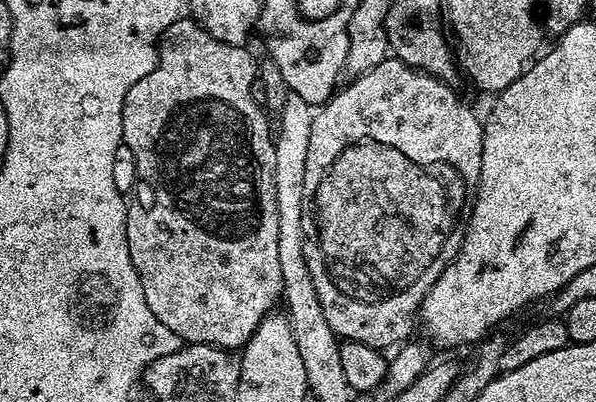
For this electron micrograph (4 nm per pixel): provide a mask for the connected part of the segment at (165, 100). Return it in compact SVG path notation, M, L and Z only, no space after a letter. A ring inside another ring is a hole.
M191 16L177 20L177 24L165 31L159 40L159 59L155 62L153 72L149 72L149 76L141 76L141 80L137 80L137 84L133 84L133 88L129 88L129 92L125 96L125 104L123 105L123 141L122 145L131 149L131 158L135 161L135 203L132 201L127 208L127 243L129 244L129 256L133 260L133 268L137 268L137 276L141 280L141 288L145 292L145 304L149 304L149 312L153 312L153 316L157 316L157 320L161 320L161 324L165 324L165 328L169 328L169 332L173 332L184 343L205 344L206 346L220 346L222 350L238 351L253 336L253 332L261 324L261 320L265 315L272 313L276 309L275 305L280 305L283 297L283 281L281 280L281 263L279 263L277 253L277 188L273 184L273 176L275 175L275 139L273 130L267 127L268 115L265 113L264 107L253 100L249 94L249 88L252 87L253 80L257 77L257 58L247 51L246 45L234 46L233 44L223 43L217 40L203 26Z

